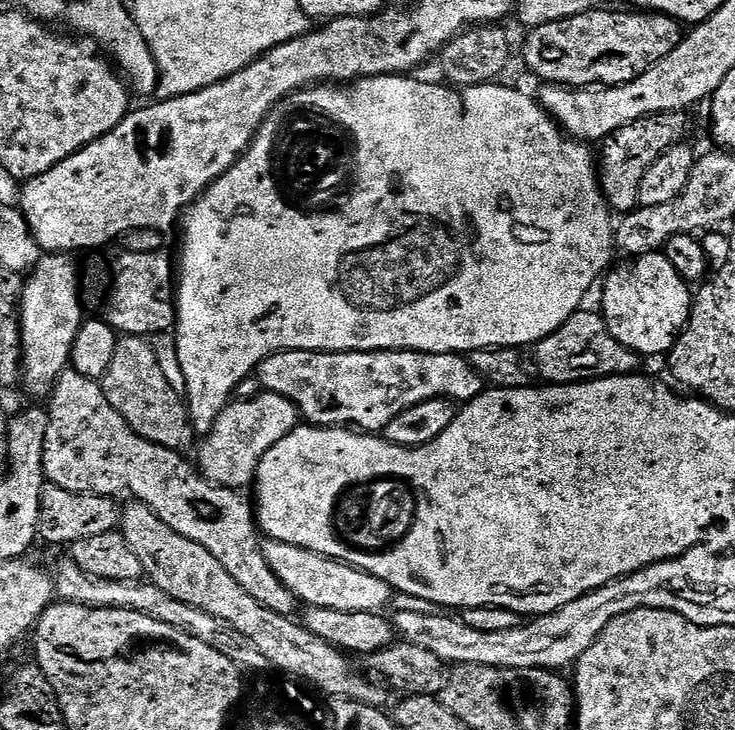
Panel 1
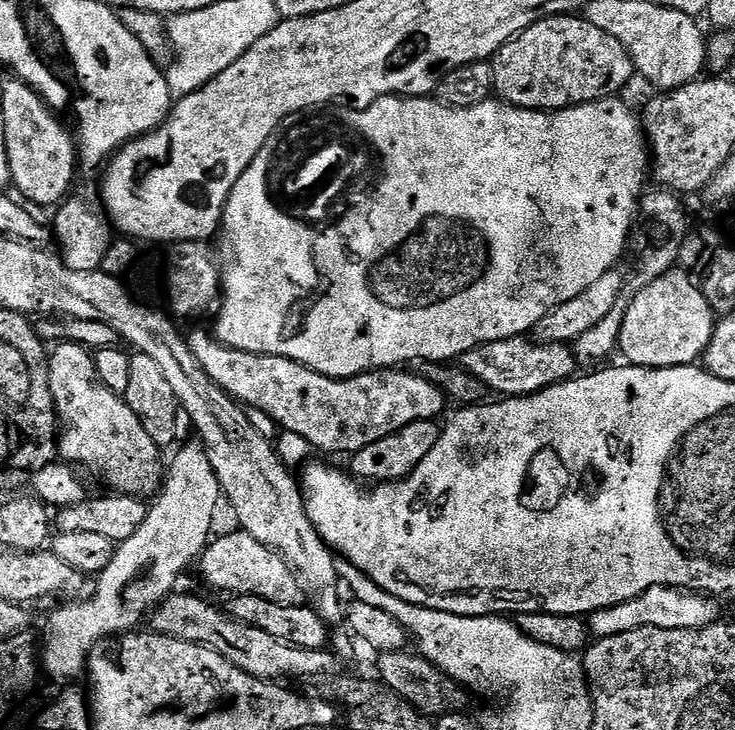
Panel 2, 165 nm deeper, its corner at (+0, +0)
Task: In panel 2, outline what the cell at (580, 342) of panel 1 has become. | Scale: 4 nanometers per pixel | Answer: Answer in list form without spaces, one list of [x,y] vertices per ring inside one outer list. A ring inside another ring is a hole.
[[[528,338],[479,344],[474,350],[459,357],[458,364],[474,378],[478,378],[478,381],[484,383],[493,393],[501,392],[499,395],[504,398],[533,396],[543,388],[573,379],[578,372],[575,351],[569,345],[542,344]]]

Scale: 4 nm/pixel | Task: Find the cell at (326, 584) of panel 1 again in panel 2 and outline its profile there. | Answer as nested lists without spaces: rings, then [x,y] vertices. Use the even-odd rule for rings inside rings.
[[[241,530],[218,536],[209,543],[198,560],[198,568],[200,564],[200,572],[210,587],[227,594],[257,596],[279,604],[301,603],[300,581],[278,553]]]

